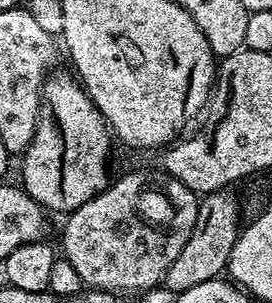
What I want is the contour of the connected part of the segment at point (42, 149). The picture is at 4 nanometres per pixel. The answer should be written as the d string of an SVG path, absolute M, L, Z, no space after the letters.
M48 74L43 83L40 114L33 141L21 162L20 184L44 210L71 214L109 185L109 153L113 139L104 117L74 74Z

